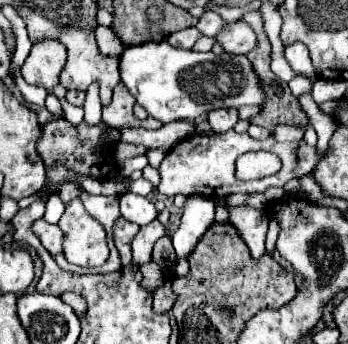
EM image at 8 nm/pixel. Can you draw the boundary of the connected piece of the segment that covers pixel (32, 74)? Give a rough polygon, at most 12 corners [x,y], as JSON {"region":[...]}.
{"region":[[56,40],[32,46],[22,76],[50,90],[66,62]]}

